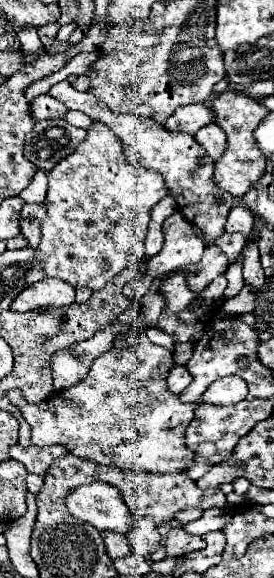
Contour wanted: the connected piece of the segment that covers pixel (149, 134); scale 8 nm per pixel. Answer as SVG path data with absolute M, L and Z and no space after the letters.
M69 82L55 84L49 90L49 94L61 100L67 108L81 110L89 118L95 118L107 124L109 130L121 140L129 164L159 172L167 184L169 196L175 198L179 210L183 210L185 218L203 232L207 242L219 238L225 232L227 214L233 208L233 196L215 186L215 182L211 180L213 160L207 156L207 152L203 152L203 148L199 148L199 144L195 144L195 138L191 134L167 132L155 120L145 118L145 116L113 114L101 100L97 100L97 96L93 96L91 92L79 92Z

